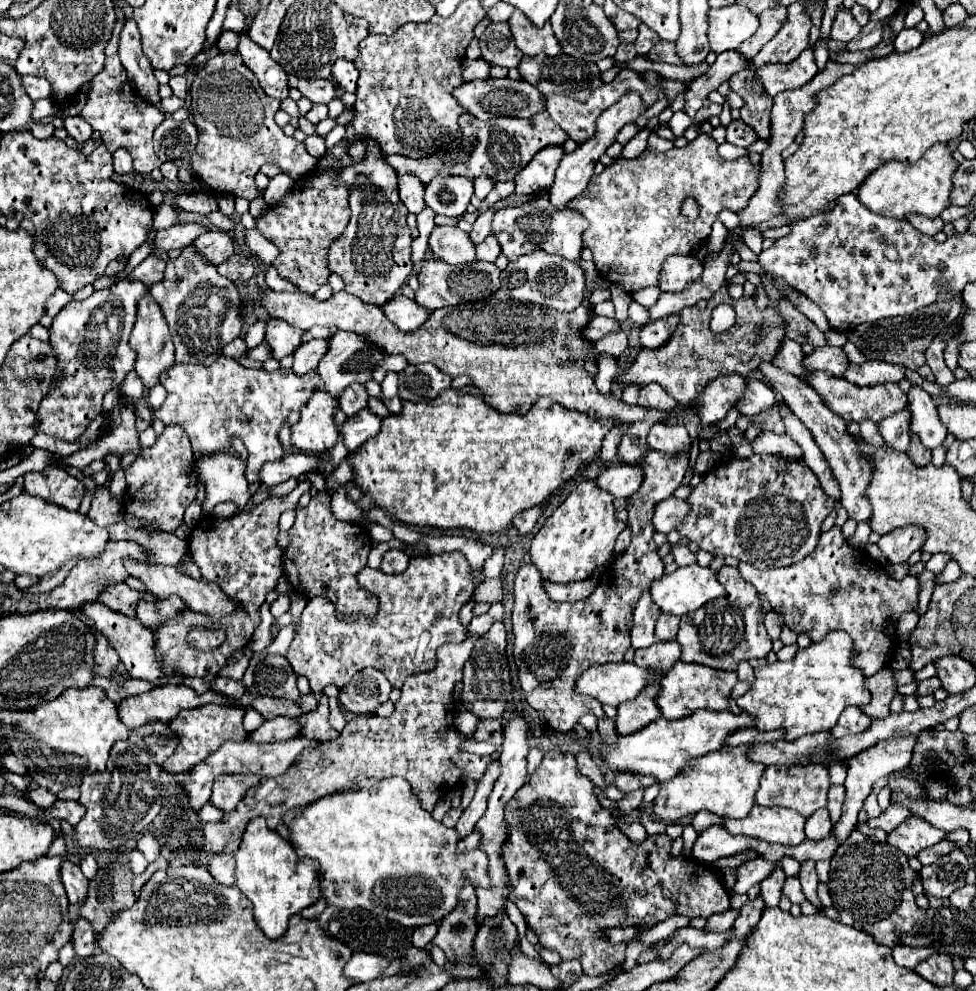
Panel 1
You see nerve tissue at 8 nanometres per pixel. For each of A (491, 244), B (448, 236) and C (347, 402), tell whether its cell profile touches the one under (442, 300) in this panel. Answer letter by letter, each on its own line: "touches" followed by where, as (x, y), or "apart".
A: touches (486, 261)
B: touches (452, 264)
C: apart

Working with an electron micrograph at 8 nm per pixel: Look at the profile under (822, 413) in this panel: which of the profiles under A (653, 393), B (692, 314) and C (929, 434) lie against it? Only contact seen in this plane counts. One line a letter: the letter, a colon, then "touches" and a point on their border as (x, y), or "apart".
A: apart
B: touches (764, 362)
C: apart

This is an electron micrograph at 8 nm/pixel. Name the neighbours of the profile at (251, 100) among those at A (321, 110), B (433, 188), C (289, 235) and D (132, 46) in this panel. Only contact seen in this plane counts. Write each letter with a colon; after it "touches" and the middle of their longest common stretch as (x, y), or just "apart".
A: apart
B: apart
C: touches (306, 176)
D: apart

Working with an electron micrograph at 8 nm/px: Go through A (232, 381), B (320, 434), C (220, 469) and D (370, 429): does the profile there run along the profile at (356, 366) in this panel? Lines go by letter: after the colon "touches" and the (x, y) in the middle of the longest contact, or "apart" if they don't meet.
A: touches (319, 377)
B: touches (327, 392)
C: apart
D: apart

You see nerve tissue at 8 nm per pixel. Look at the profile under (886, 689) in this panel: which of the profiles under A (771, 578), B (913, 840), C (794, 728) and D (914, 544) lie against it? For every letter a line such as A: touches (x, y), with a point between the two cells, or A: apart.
A: touches (877, 672)
B: apart
C: touches (869, 691)
D: apart

